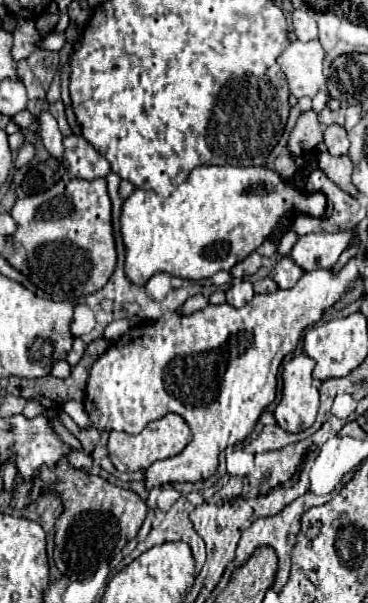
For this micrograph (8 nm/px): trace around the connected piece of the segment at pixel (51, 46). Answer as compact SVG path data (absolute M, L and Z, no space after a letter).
M50 32L46 38L42 38L40 42L36 42L36 48L42 48L42 50L54 50L58 52L62 46L64 46L64 34L56 34L56 32Z

